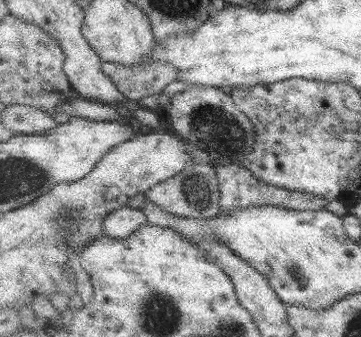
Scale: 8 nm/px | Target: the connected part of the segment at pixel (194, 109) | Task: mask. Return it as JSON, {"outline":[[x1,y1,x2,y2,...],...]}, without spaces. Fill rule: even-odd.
{"outline":[[195,84,174,94,170,103,170,121,175,134,206,151,212,159,212,165,238,164,245,154,254,150,257,137,255,126,237,107,228,90]]}

